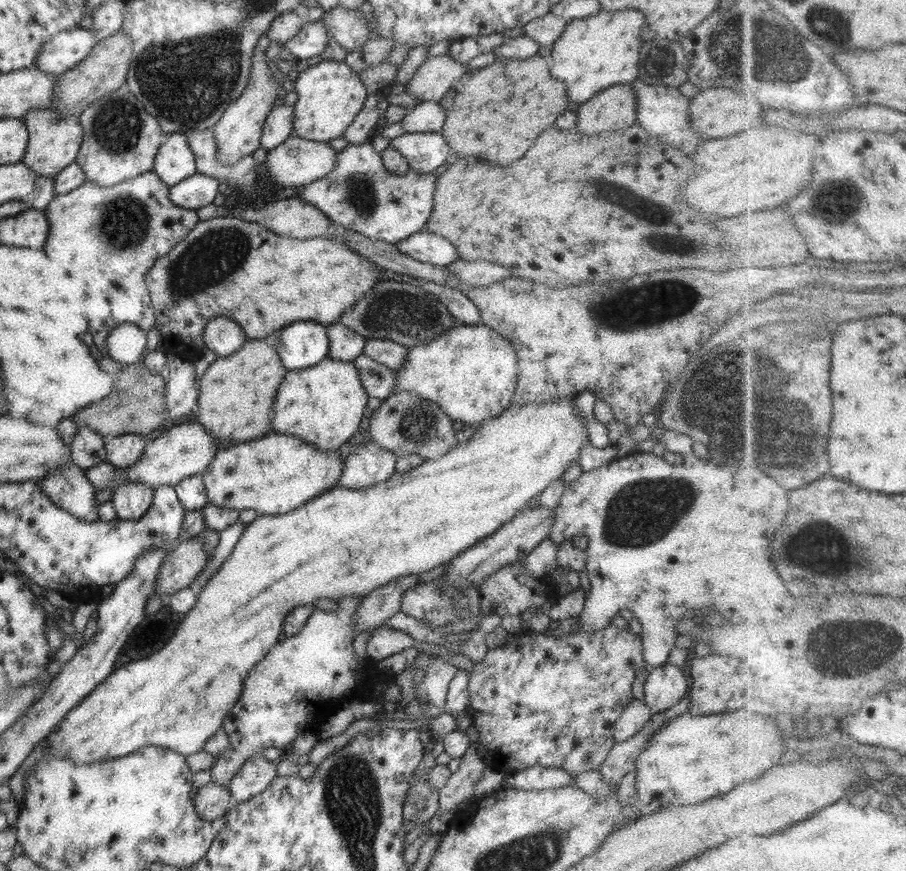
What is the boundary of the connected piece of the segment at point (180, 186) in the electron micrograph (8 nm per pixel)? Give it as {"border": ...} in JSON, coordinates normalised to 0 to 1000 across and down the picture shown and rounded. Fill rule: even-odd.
{"border":[[[221,199],[204,204],[201,209],[187,215],[188,230],[194,235],[208,241],[217,241],[230,237],[238,230],[243,209]]]}

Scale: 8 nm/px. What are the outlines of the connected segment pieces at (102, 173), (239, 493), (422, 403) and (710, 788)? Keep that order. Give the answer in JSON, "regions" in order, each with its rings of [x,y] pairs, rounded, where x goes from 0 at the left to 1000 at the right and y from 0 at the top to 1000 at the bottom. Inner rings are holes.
{"regions":[[[[139,96],[132,103],[115,108],[87,132],[93,156],[83,186],[93,196],[96,208],[108,214],[126,214],[168,196],[174,171],[183,162],[183,154],[168,131],[158,123],[146,124],[146,119],[155,117],[141,106]]],[[[296,497],[277,506],[257,509],[253,514],[240,514],[238,524],[222,546],[225,549],[227,571],[231,579],[243,583],[278,584],[285,591],[310,591],[330,584],[358,564],[372,559],[380,542],[380,527],[374,517],[351,517],[321,498]]],[[[445,448],[422,459],[419,467],[409,476],[405,499],[406,505],[429,515],[438,526],[461,521],[467,528],[479,528],[490,525],[506,509],[499,485],[500,482],[480,462]]],[[[801,817],[779,822],[764,819],[751,820],[740,825],[728,838],[722,839],[714,850],[711,861],[701,875],[702,900],[701,914],[706,918],[708,935],[728,932],[741,925],[751,923],[768,923],[792,912],[801,912],[812,905],[817,898],[837,896],[843,886],[859,879],[865,868],[865,840],[857,834],[857,829],[843,824],[834,817]]]]}

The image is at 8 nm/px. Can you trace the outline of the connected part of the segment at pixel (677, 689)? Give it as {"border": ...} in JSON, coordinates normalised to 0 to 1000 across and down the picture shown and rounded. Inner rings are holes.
{"border":[[[742,762],[716,767],[711,783],[711,806],[721,820],[735,817],[758,799],[762,780],[758,769]]]}

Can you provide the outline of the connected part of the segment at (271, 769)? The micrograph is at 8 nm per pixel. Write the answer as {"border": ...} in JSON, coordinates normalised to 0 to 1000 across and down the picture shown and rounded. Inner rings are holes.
{"border":[[[290,868],[275,870],[251,902],[255,914],[266,922],[289,912],[306,890],[305,878]]]}

